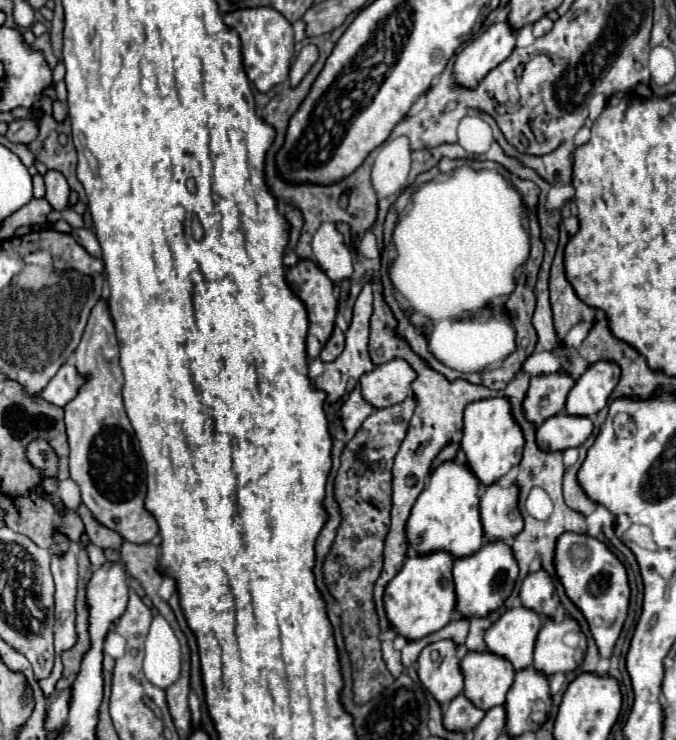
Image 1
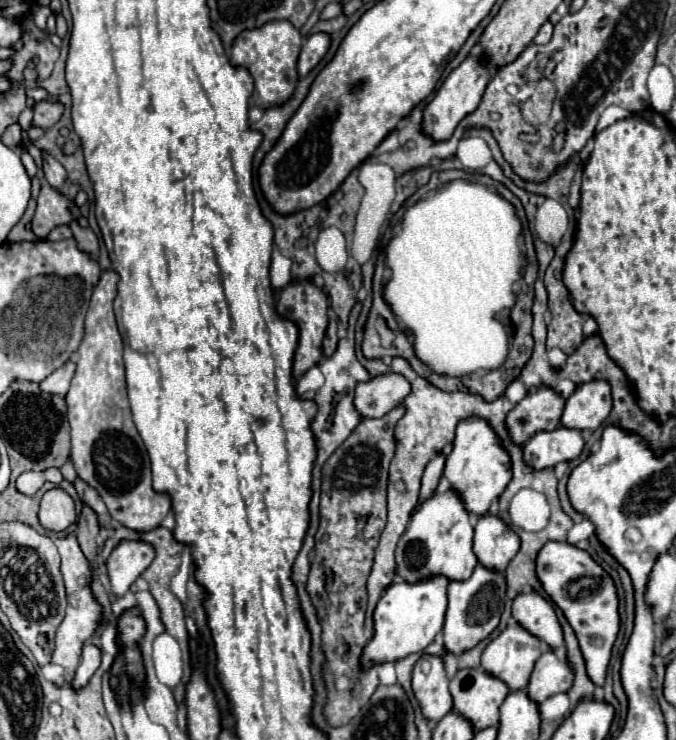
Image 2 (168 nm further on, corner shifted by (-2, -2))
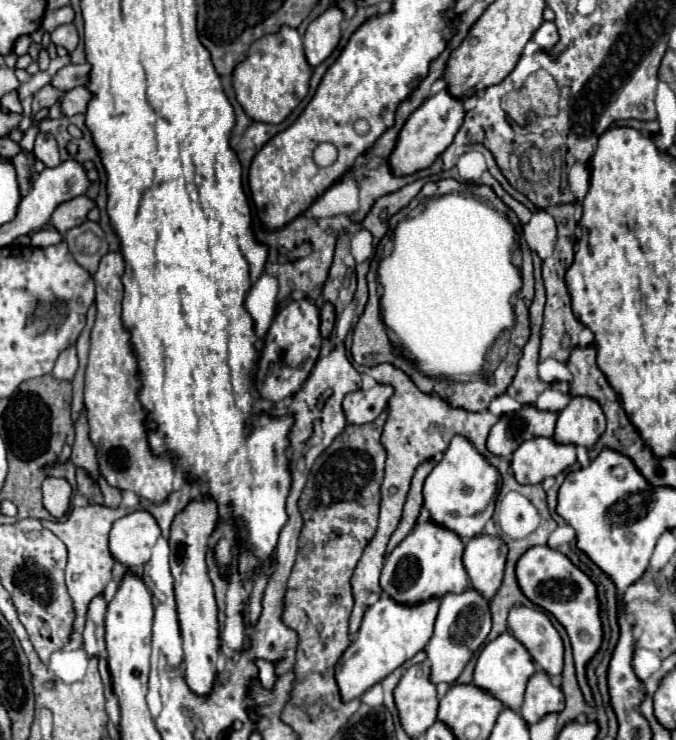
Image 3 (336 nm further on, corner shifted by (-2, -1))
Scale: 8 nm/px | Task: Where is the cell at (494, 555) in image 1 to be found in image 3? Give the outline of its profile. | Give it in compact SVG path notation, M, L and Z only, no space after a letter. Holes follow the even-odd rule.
M466 588L462 594L444 594L440 612L436 618L434 634L424 648L428 654L428 660L432 664L432 676L434 684L440 682L454 682L472 654L482 646L486 636L492 630L492 612L490 612L490 600L484 598L476 588Z

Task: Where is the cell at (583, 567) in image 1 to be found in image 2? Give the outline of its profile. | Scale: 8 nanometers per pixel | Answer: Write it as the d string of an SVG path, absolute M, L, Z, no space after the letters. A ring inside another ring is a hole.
M548 541L538 551L536 573L538 573L538 581L542 583L544 591L562 609L566 621L574 629L590 681L596 687L604 685L610 651L612 651L612 645L614 645L618 629L620 629L618 595L616 595L614 581L600 565L594 563L594 559L586 551L574 547L566 541L562 541L562 543Z

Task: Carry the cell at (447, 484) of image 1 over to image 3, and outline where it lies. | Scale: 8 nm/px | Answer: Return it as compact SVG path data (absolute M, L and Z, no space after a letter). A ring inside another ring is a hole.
M432 520L418 522L414 530L392 550L392 554L388 554L380 576L382 592L394 596L394 600L402 604L414 604L414 600L426 600L426 596L462 592L462 588L468 588L470 584L468 572L462 564L462 554L464 542L456 532Z

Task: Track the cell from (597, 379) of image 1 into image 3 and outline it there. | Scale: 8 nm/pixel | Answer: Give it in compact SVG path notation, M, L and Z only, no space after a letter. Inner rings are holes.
M576 396L560 410L554 440L560 444L584 444L586 448L592 448L604 426L606 418L600 404L594 398Z

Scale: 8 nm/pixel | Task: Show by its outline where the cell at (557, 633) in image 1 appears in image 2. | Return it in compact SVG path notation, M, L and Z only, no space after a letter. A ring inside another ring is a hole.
M546 649L534 665L526 691L530 697L534 697L534 701L542 703L546 697L566 693L572 687L572 679L574 675L568 663L560 661L554 651Z

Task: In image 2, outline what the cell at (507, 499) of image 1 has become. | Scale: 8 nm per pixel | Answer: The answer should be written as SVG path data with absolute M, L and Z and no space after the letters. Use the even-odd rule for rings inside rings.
M484 515L474 527L474 555L480 565L490 565L490 569L506 569L520 549L520 537L500 519Z

